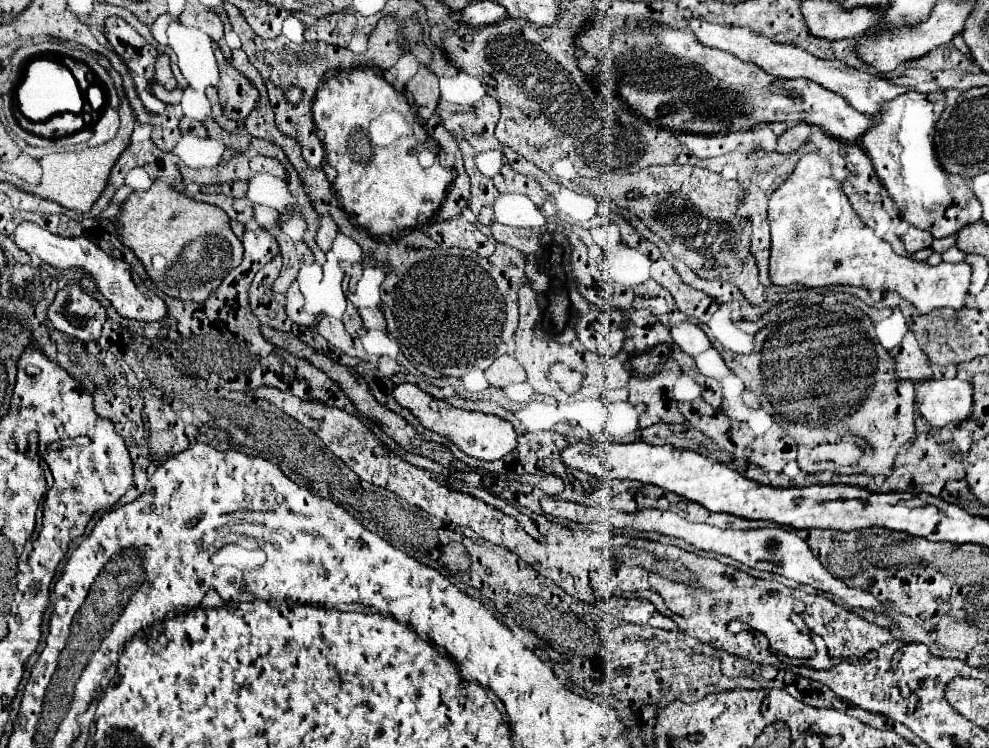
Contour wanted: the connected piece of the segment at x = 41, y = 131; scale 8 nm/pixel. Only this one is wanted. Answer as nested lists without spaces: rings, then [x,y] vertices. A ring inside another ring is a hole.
[[[89,105],[83,107],[83,113],[79,113],[79,117],[71,115],[71,117],[51,117],[51,121],[43,121],[43,123],[35,123],[35,121],[27,121],[27,117],[23,117],[19,113],[19,109],[13,109],[15,119],[19,121],[19,125],[35,135],[41,137],[65,137],[65,135],[73,135],[85,127],[91,125],[91,117],[93,117],[93,109]]]

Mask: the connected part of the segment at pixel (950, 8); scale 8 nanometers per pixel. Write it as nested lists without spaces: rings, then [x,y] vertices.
[[[939,1],[939,5],[935,5],[931,17],[923,25],[919,25],[919,29],[911,29],[911,33],[899,33],[899,37],[879,37],[879,41],[861,39],[857,45],[857,53],[865,63],[873,65],[877,71],[883,71],[883,73],[893,71],[899,63],[917,59],[917,57],[929,53],[933,47],[949,43],[955,33],[963,31],[963,23],[971,9],[973,9],[973,5],[955,5],[955,1]]]

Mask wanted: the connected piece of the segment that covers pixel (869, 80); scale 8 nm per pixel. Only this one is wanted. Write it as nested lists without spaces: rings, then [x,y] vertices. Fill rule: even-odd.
[[[703,19],[691,21],[691,27],[693,27],[695,37],[697,37],[699,43],[703,43],[707,47],[715,47],[715,49],[727,51],[727,53],[733,53],[733,55],[737,55],[743,61],[759,65],[763,71],[767,71],[767,73],[771,73],[775,77],[785,77],[785,79],[799,79],[799,77],[803,77],[803,79],[811,79],[815,83],[827,87],[829,91],[845,97],[851,103],[851,107],[855,107],[861,113],[875,115],[879,111],[879,107],[881,107],[883,101],[895,99],[899,93],[907,91],[907,87],[891,85],[885,79],[873,77],[869,73],[861,73],[861,71],[857,71],[857,69],[853,69],[853,67],[849,67],[849,65],[845,65],[841,61],[823,61],[823,59],[813,57],[811,53],[807,53],[807,51],[803,51],[799,47],[775,43],[775,41],[771,41],[767,37],[757,35],[749,27],[713,25],[713,23],[707,23]]]

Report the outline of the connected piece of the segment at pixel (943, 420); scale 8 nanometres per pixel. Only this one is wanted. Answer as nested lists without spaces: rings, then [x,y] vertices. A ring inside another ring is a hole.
[[[927,379],[915,393],[919,415],[923,415],[935,429],[947,423],[961,423],[971,415],[973,387],[963,379]]]

